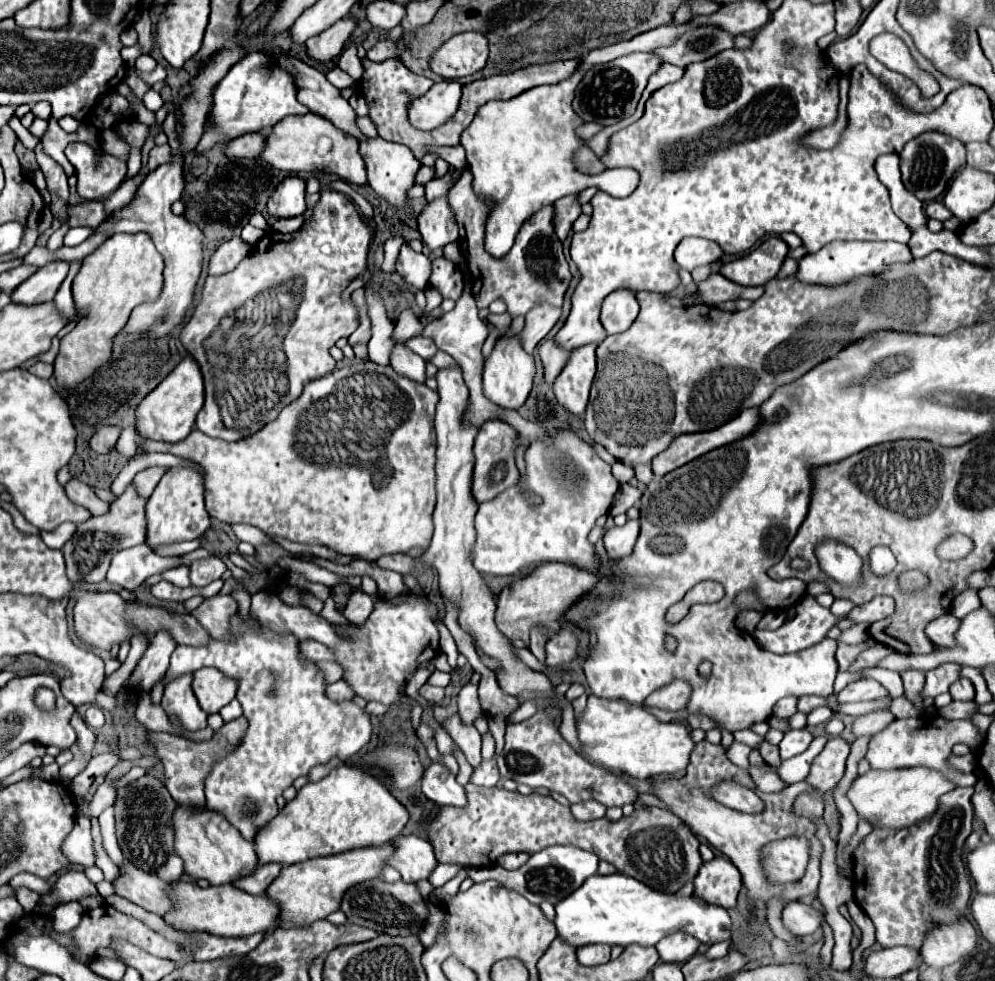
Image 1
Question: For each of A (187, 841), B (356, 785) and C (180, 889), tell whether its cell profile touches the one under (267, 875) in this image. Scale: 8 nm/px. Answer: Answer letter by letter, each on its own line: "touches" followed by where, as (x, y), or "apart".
A: touches (245, 876)
B: touches (270, 863)
C: touches (245, 891)

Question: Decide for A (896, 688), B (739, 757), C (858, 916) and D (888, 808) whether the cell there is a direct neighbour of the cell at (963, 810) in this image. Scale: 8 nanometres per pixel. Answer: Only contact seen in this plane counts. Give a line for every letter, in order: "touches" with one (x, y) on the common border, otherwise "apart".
A: apart
B: apart
C: touches (867, 916)
D: touches (921, 819)

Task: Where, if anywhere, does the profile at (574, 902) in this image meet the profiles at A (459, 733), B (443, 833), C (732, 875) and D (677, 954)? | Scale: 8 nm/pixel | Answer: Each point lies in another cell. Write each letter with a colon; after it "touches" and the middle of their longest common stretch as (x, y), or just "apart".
A: apart
B: touches (645, 884)
C: touches (709, 903)
D: touches (679, 931)

